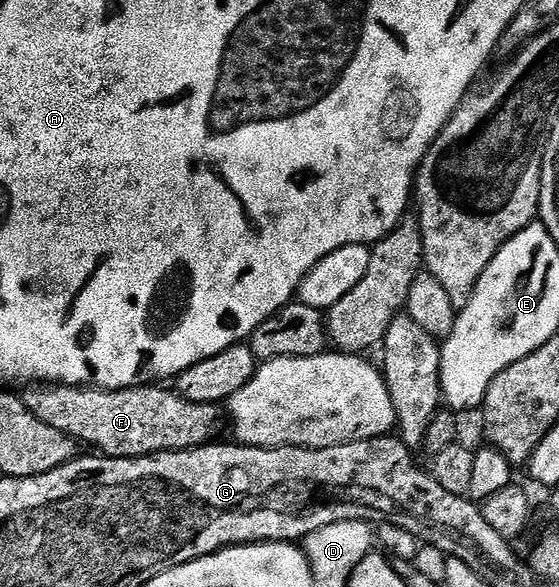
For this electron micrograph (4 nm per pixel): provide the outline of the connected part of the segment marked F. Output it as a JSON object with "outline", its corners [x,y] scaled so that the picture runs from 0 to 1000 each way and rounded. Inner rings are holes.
{"outline":[[[59,654],[41,671],[41,683],[77,722],[91,722],[147,761],[168,760],[168,768],[191,780],[254,780],[265,773],[292,773],[297,767],[342,767],[379,755],[390,744],[388,731],[399,719],[399,698],[379,685],[343,685],[315,663],[288,664],[286,656],[236,658],[225,664],[177,664],[172,658],[113,658],[107,654]]]}

